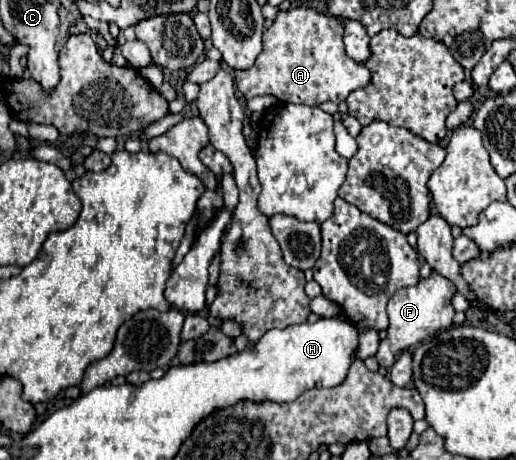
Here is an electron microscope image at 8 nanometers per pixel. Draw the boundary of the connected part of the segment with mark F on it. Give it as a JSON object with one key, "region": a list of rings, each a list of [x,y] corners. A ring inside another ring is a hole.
{"region":[[[433,271],[427,279],[421,279],[417,285],[395,291],[395,295],[387,303],[387,315],[389,315],[387,337],[381,339],[379,351],[375,355],[379,365],[389,369],[401,351],[405,351],[413,345],[419,345],[425,337],[429,337],[437,331],[449,329],[453,325],[453,315],[455,315],[455,309],[451,307],[451,297],[455,295],[455,291],[457,289],[455,289],[453,281],[439,275],[437,271]]]}

